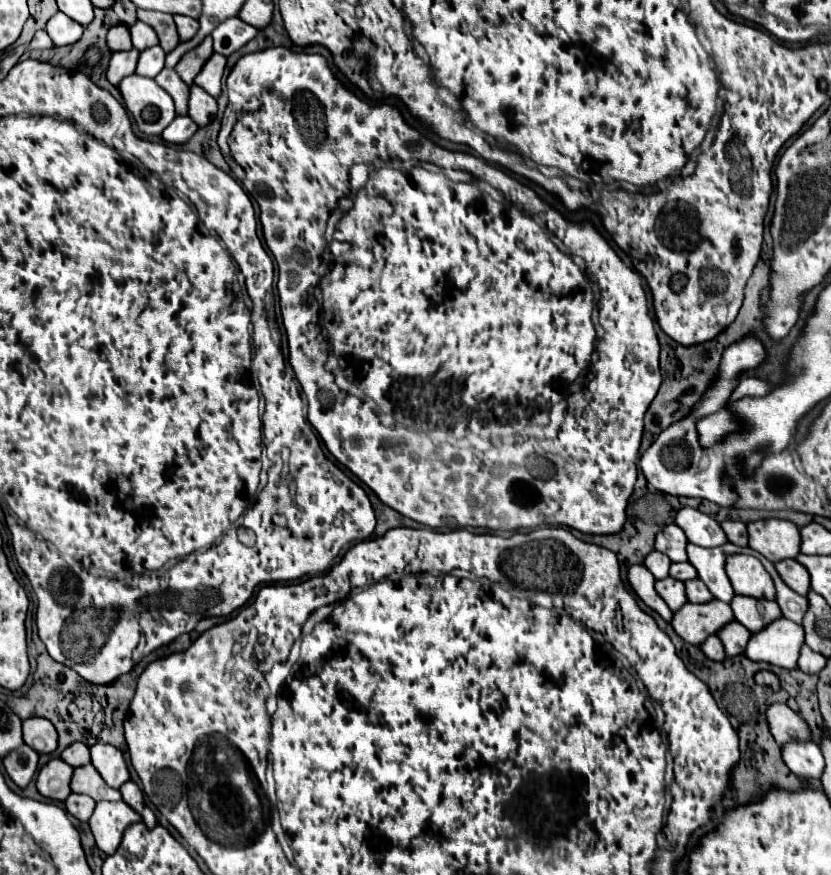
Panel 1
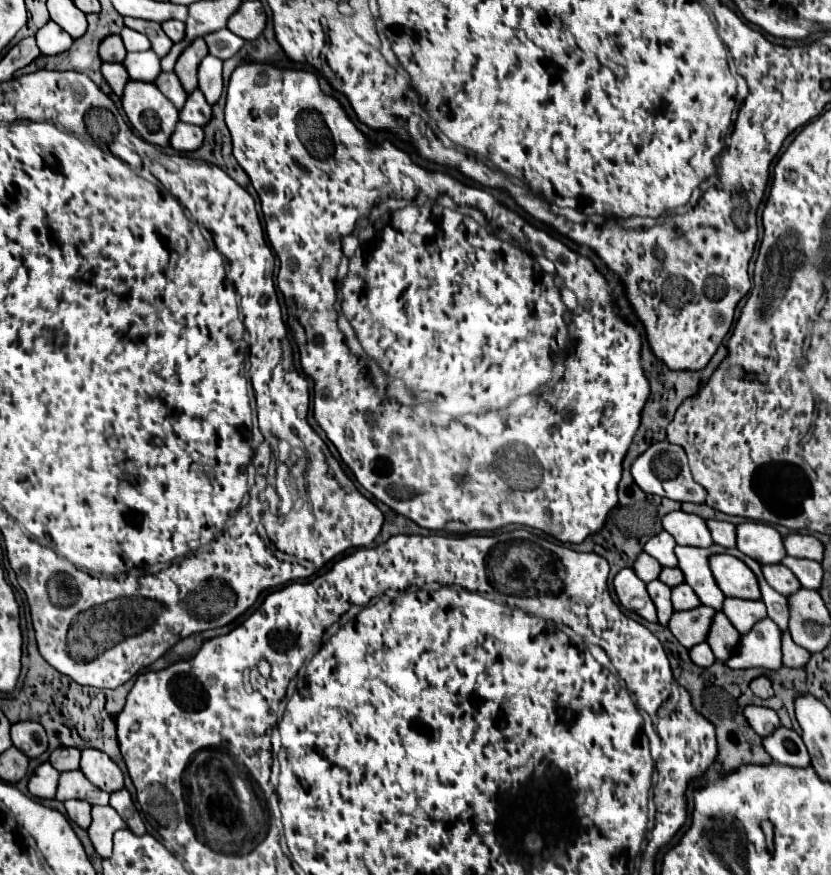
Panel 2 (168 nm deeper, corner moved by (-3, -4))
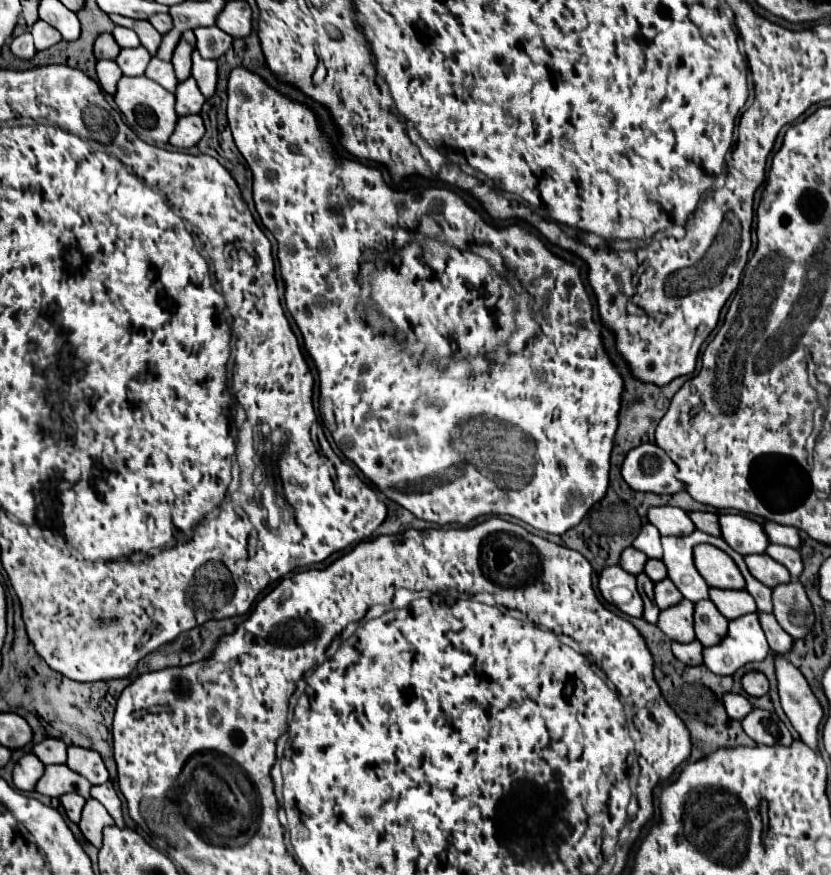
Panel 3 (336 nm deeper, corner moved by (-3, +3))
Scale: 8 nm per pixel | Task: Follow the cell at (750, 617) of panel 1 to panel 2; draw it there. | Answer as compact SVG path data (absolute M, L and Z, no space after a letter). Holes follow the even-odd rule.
M734 597L724 599L722 611L730 619L730 623L738 629L740 635L750 631L754 623L766 617L766 607L762 601L748 601L748 599L734 599Z

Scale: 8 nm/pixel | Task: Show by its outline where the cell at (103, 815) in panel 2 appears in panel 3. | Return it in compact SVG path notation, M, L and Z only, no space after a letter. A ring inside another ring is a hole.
M90 798L84 806L82 812L82 820L80 820L80 830L86 836L86 840L90 844L94 844L96 848L102 846L102 830L104 826L114 824L114 818L106 812L106 808L102 808L102 804L98 804L94 798Z

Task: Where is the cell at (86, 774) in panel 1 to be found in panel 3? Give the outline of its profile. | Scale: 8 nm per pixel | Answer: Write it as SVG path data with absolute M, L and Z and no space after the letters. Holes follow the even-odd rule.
M62 764L62 766L46 766L46 772L40 778L36 792L46 794L46 796L56 796L56 798L68 792L76 792L84 798L90 798L90 788L92 784L86 778L78 776L78 772Z

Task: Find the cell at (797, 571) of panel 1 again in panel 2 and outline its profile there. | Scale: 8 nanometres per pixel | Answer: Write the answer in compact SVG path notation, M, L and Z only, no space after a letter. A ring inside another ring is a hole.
M780 563L778 565L764 565L762 573L764 573L768 585L774 587L774 591L778 591L782 595L790 595L800 589L798 579L794 579L794 575L790 575L790 569L782 567Z

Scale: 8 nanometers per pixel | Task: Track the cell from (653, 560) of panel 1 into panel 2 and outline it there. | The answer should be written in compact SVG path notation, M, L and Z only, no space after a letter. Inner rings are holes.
M640 553L638 559L634 561L632 569L644 583L650 583L658 577L658 571L662 571L662 565L658 565L658 561L650 559L646 553Z

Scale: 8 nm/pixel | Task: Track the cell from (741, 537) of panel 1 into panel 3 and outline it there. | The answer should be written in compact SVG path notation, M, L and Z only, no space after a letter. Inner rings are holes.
M690 512L690 518L698 530L712 534L712 536L720 536L720 524L718 524L716 514L712 514L712 512Z

